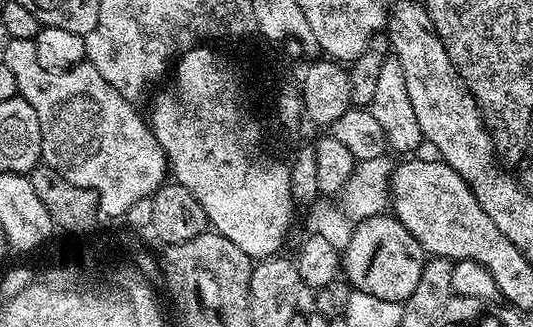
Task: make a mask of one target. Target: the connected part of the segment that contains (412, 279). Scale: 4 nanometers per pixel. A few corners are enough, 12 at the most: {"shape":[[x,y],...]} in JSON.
{"shape":[[392,214],[343,243],[353,291],[404,304],[427,252]]}

